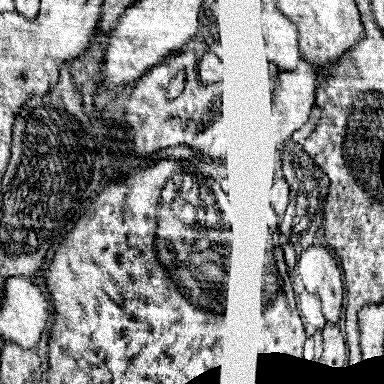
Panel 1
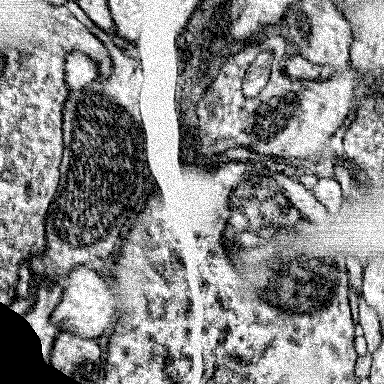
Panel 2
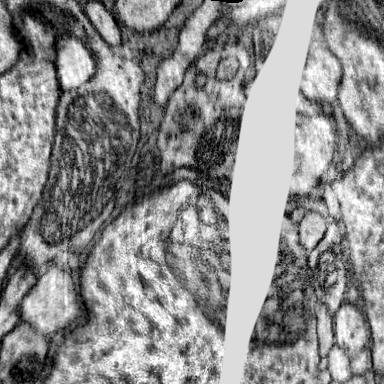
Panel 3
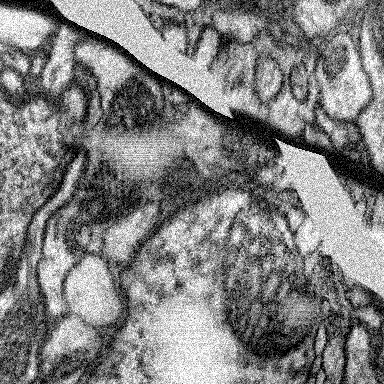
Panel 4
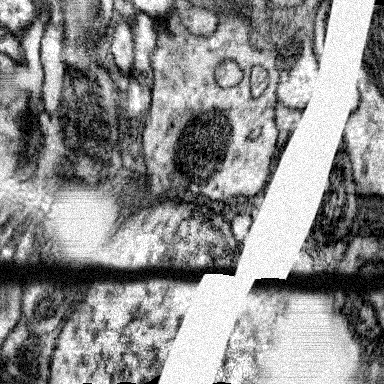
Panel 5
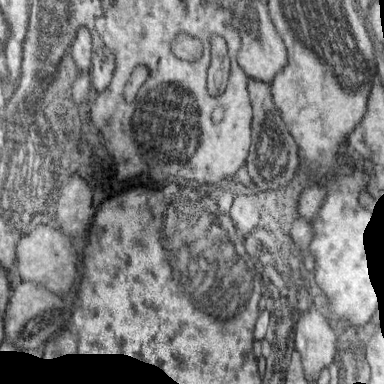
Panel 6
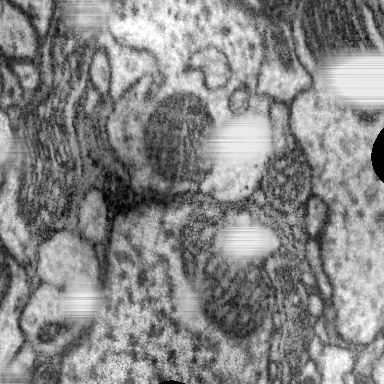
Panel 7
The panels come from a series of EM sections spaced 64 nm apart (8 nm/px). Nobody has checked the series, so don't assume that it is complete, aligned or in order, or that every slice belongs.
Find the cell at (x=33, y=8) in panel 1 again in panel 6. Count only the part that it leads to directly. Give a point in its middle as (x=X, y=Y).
(x=82, y=45)

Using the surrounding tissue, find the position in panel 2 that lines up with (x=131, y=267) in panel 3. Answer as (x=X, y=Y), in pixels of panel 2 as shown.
(x=176, y=259)

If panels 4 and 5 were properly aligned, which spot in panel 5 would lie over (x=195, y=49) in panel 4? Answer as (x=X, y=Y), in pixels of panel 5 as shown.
(x=143, y=38)

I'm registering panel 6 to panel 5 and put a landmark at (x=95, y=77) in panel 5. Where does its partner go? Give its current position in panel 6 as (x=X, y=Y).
(x=58, y=69)

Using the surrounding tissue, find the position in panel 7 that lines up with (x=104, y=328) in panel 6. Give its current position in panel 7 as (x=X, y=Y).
(x=119, y=339)

